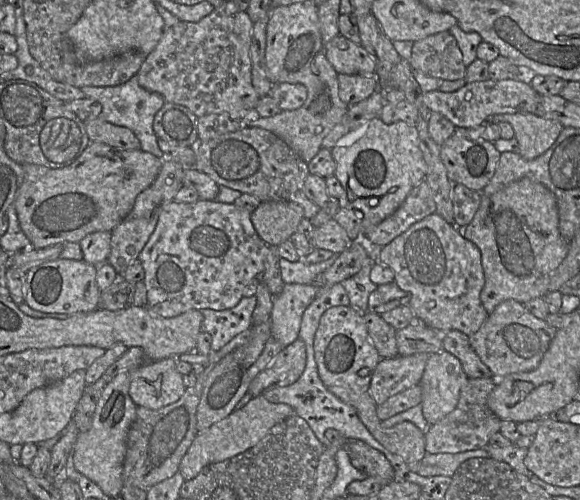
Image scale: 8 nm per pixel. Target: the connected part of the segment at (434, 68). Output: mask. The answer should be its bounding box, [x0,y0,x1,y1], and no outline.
[408,31,465,80]

